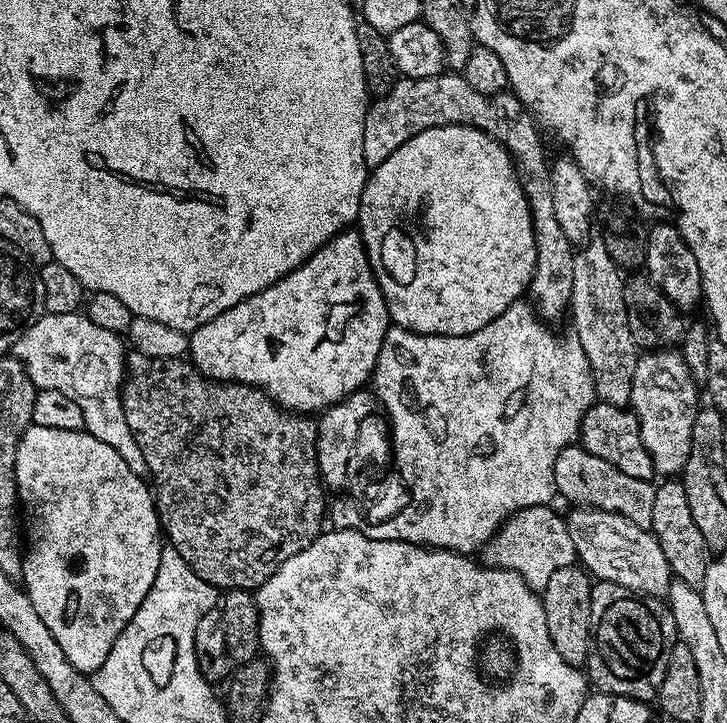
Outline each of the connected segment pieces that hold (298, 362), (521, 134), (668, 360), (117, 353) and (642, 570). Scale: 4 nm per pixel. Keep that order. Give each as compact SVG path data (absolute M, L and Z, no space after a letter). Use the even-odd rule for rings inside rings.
M345 230L337 234L327 244L321 246L315 254L309 256L302 266L298 266L293 272L286 274L278 282L266 286L266 290L262 290L258 294L238 302L238 306L218 314L213 320L206 322L202 326L198 326L189 335L188 356L191 364L202 375L209 376L212 380L222 380L233 384L249 384L255 388L262 388L268 393L268 397L274 403L279 404L281 408L293 414L319 414L332 404L337 404L342 398L361 391L371 381L376 371L380 347L389 327L388 307L384 301L382 290L372 273L372 267L364 249L364 239L360 237L359 231Z
M445 70L434 78L397 79L387 96L375 97L369 103L368 113L364 116L362 150L366 166L369 170L376 168L386 158L390 158L390 154L398 150L400 144L414 138L414 134L443 124L474 126L488 136L493 136L512 156L516 177L520 179L532 215L536 239L536 265L530 285L530 303L536 315L545 322L560 320L563 316L565 319L574 290L574 246L570 238L566 238L558 222L558 213L554 211L550 156L544 153L544 140L540 137L542 129L515 92L505 90L493 96L478 94L478 90L466 82L463 74L452 70Z
M676 350L645 351L635 364L629 405L639 418L643 445L651 456L656 473L672 478L684 471L693 442L693 426L700 409L697 384Z
M79 311L70 314L44 314L18 338L11 355L19 360L37 389L58 390L61 394L66 394L66 398L72 399L78 410L82 410L86 431L94 438L106 442L106 446L118 450L122 462L126 462L126 466L130 466L134 474L143 477L148 467L142 458L142 450L138 450L138 442L134 442L134 434L130 434L130 426L126 426L124 421L122 389L126 379L126 344L124 340L120 340L123 339L117 333L94 326L94 322L90 322L90 318Z
M576 506L571 510L573 511L572 513L567 513L566 523L568 529L570 530L570 534L574 538L576 555L579 563L583 565L583 567L587 569L587 571L591 573L596 580L605 580L606 582L614 582L618 586L626 586L626 590L634 590L640 596L654 596L657 598L667 597L668 588L672 585L674 577L672 575L672 571L670 570L670 566L666 562L666 554L662 554L662 546L656 541L656 537L652 535L649 529L638 526L634 522L630 522L630 518L622 518L622 514L618 514L617 512L607 512L601 508L593 508L591 506Z

